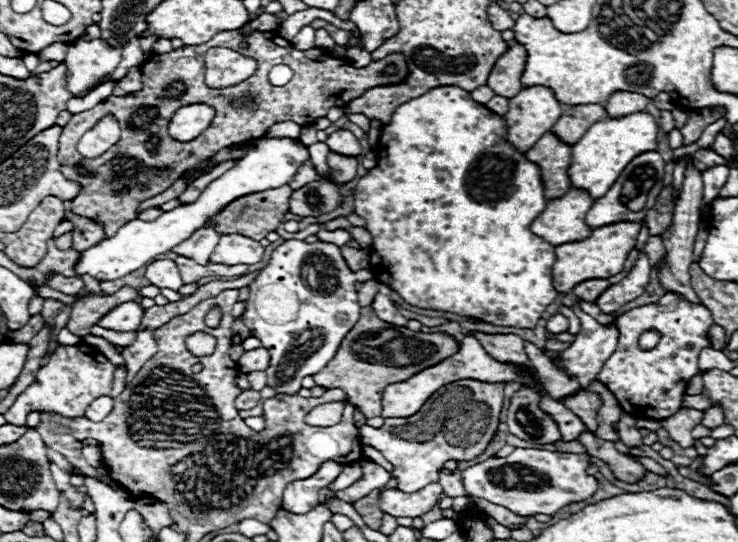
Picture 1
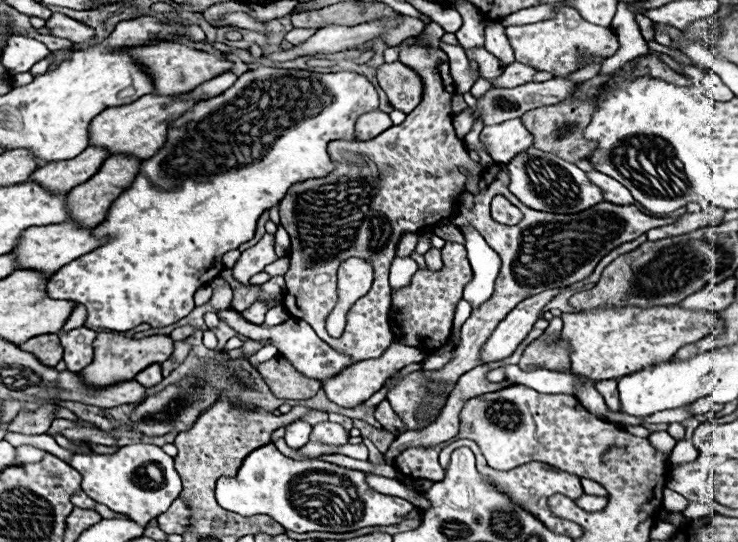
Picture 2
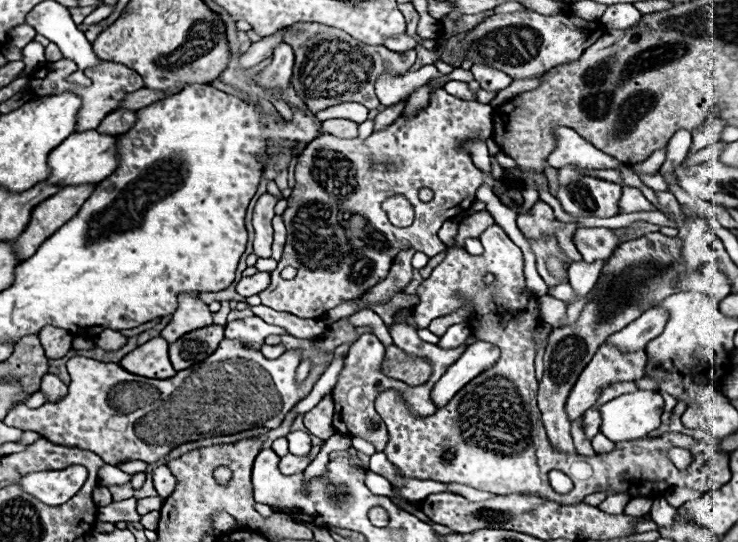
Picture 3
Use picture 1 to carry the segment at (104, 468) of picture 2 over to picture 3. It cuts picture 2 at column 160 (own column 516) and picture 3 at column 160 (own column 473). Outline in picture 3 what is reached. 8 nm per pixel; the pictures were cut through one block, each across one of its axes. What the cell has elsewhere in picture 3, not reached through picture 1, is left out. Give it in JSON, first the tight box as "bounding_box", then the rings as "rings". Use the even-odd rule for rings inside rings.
{"bounding_box":[152,466,178,498],"rings":[[[158,466],[152,472],[152,478],[154,478],[154,486],[156,486],[160,498],[168,498],[172,494],[172,490],[176,488],[176,482],[178,482],[176,476],[172,476],[172,472],[168,470],[168,466]]]}

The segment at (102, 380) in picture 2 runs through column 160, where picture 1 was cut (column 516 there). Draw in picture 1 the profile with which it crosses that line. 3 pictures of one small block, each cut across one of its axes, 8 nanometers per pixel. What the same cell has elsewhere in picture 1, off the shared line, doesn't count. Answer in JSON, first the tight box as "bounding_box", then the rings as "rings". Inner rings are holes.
{"bounding_box":[472,332,528,364],"rings":[[[474,332],[472,336],[498,362],[516,362],[516,364],[528,362],[528,356],[524,352],[524,340],[520,336],[516,336],[516,334],[486,334],[486,332]]]}

